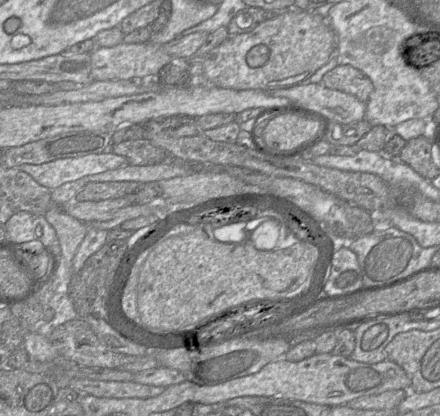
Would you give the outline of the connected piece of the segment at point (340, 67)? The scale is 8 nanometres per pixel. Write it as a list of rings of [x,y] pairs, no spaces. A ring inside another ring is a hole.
[[[338,64],[329,70],[321,83],[328,88],[351,94],[363,102],[367,102],[374,90],[369,77],[349,64]]]

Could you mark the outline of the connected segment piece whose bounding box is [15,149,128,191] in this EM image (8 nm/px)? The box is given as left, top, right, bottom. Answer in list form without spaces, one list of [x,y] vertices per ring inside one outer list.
[[[110,149],[99,154],[56,159],[38,165],[23,164],[15,168],[29,174],[40,185],[52,191],[67,182],[126,164],[128,161],[125,157],[113,153]]]

